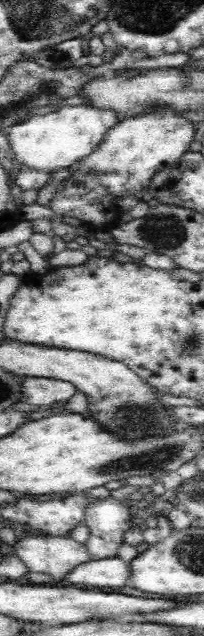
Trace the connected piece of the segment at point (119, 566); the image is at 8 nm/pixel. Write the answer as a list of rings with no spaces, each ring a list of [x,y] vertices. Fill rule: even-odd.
[[[121,558],[93,559],[88,564],[75,568],[64,581],[64,587],[83,584],[81,588],[132,588],[132,569],[130,563]]]

